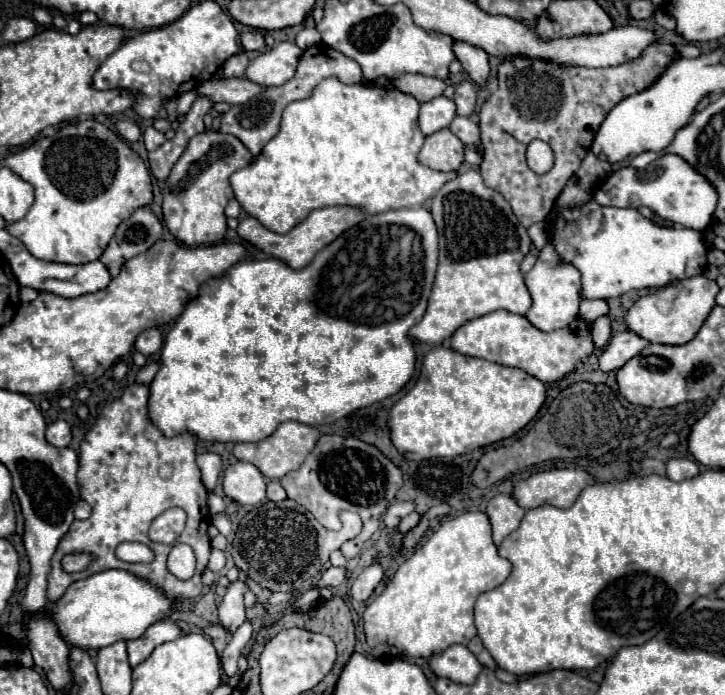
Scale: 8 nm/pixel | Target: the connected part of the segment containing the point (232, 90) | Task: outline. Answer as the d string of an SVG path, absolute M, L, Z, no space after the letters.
M236 77L236 79L208 79L196 89L196 95L204 95L214 103L226 101L230 105L238 105L246 103L260 91L262 91L260 85L248 81L246 77Z

